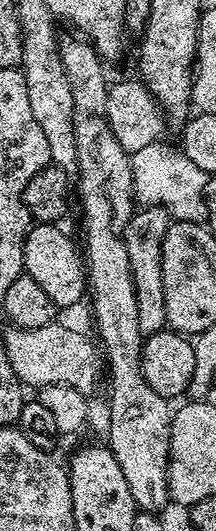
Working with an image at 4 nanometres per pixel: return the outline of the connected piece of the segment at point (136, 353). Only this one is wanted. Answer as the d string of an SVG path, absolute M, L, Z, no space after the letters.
M74 36L78 38L63 37L58 43L58 51L62 57L64 68L70 77L70 87L72 88L72 100L74 101L74 116L73 124L76 132L76 150L78 152L78 173L77 177L81 181L76 184L76 198L82 201L82 230L86 233L86 250L84 246L84 266L88 271L88 294L92 299L92 326L96 331L98 330L97 341L102 341L101 349L104 351L105 359L108 361L108 370L110 366L110 442L108 441L108 449L116 456L116 460L120 464L120 470L124 472L124 480L128 480L128 488L132 488L132 496L134 497L137 509L142 512L162 512L165 508L166 502L171 501L170 497L170 419L172 417L172 406L165 398L161 398L156 392L152 392L152 388L148 384L148 380L144 380L144 372L142 371L142 343L144 335L140 332L140 326L136 324L136 296L134 295L134 285L132 284L132 272L130 271L130 261L128 260L128 248L124 244L122 234L128 228L130 217L134 215L136 209L136 191L134 188L134 181L132 180L132 172L130 171L130 155L126 153L124 148L120 148L120 144L116 140L116 136L110 127L110 121L106 118L108 116L108 81L102 75L102 65L104 59L97 50L94 49L94 43L82 36Z

